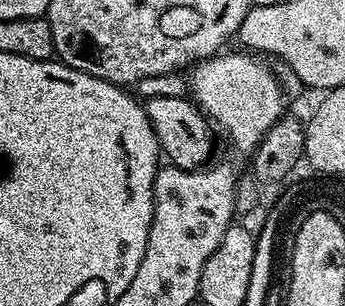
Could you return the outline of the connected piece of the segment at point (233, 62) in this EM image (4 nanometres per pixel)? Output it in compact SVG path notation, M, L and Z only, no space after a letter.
M243 50L240 51L232 51L229 55L224 55L225 53L217 53L213 55L211 59L201 59L199 63L195 64L190 71L190 95L196 106L199 107L200 110L204 112L205 116L207 116L210 120L211 126L215 128L219 134L221 131L224 135L232 135L233 149L236 150L238 154L248 157L251 156L253 151L255 151L255 149L259 146L264 134L266 134L266 132L271 129L276 122L286 115L286 109L284 109L284 97L286 98L286 91L282 86L281 80L279 78L276 80L275 77L272 76L271 69L268 68L266 64L259 63L259 61L256 60L259 58L257 58L255 54L245 53Z

